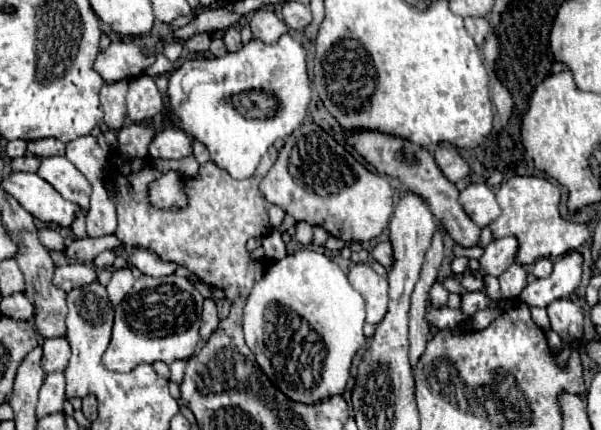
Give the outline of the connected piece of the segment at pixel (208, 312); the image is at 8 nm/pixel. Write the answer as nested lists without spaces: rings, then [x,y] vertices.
[[[205,299],[203,305],[203,315],[201,315],[201,337],[209,339],[209,335],[217,329],[217,301],[215,299]]]

